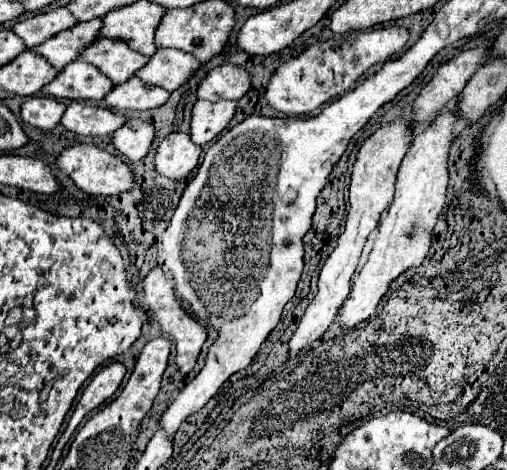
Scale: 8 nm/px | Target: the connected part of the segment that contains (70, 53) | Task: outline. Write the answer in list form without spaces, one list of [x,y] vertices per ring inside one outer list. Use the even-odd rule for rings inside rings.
[[[91,19],[85,23],[77,23],[67,31],[61,31],[57,35],[53,35],[51,39],[47,39],[45,43],[29,49],[37,55],[43,55],[45,59],[49,59],[49,63],[55,69],[63,69],[67,63],[77,59],[77,53],[87,47],[93,39],[99,37],[99,27],[101,27],[101,19]]]

